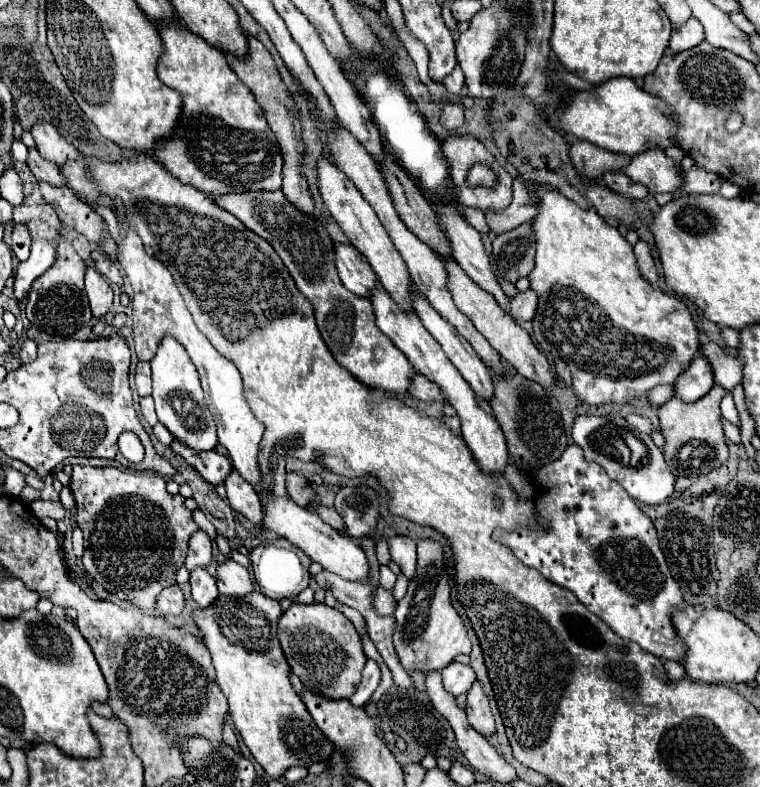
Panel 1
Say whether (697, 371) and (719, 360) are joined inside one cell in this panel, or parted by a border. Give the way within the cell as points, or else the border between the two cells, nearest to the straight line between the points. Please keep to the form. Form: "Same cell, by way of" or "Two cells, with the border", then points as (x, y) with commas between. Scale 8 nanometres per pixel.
Two cells, with the border (698, 355), (700, 355), (702, 358), (705, 358), (710, 363), (715, 385)

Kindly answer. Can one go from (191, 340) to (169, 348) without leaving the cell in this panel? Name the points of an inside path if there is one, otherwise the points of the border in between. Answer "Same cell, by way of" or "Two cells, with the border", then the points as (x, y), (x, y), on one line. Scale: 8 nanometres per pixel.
Two cells, with the border (150, 363), (152, 358), (156, 356), (157, 347), (160, 346), (161, 339), (165, 335), (172, 335), (188, 353), (192, 364), (198, 371), (200, 379)

